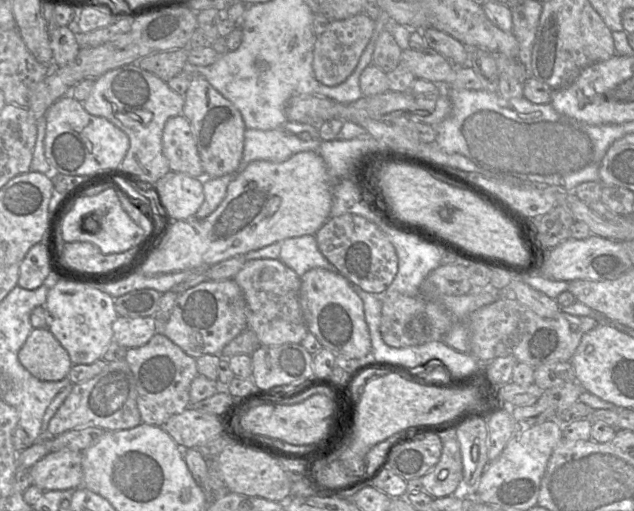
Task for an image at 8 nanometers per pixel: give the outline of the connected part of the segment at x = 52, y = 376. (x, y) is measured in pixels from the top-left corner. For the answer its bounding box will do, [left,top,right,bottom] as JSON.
[18,328,73,381]

